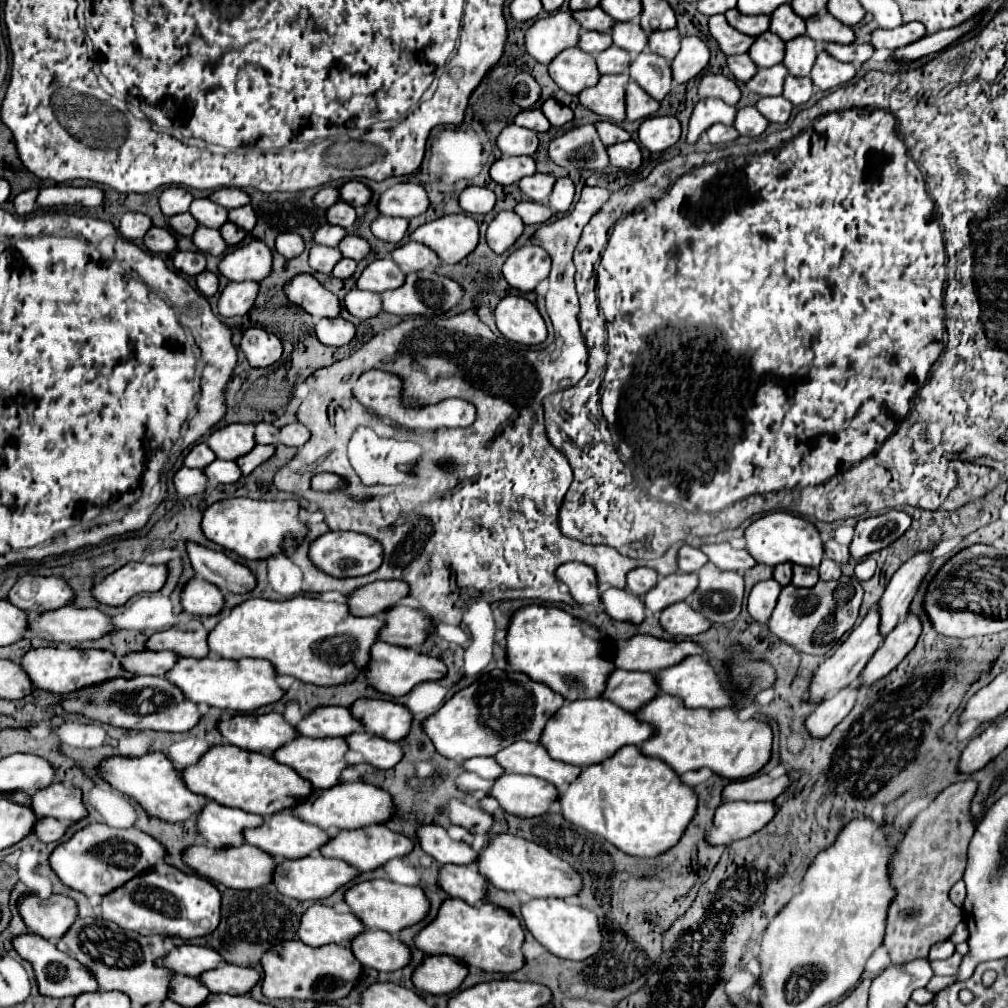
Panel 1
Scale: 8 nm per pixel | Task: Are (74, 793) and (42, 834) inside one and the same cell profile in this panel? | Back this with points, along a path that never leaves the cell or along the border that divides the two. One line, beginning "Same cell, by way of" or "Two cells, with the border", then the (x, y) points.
Two cells, with the border (37, 818), (52, 817), (57, 818), (58, 820), (63, 820), (64, 822), (69, 822), (70, 824)

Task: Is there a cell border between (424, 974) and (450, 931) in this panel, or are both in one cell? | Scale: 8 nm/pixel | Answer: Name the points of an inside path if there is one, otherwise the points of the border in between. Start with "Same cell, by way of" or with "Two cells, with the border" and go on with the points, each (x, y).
Two cells, with the border (427, 955), (453, 956), (454, 958), (457, 958), (460, 962), (463, 962), (470, 970)

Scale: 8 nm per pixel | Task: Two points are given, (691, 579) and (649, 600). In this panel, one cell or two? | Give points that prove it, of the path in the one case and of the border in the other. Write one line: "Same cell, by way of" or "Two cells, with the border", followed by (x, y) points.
Same cell, by way of (667, 597)

